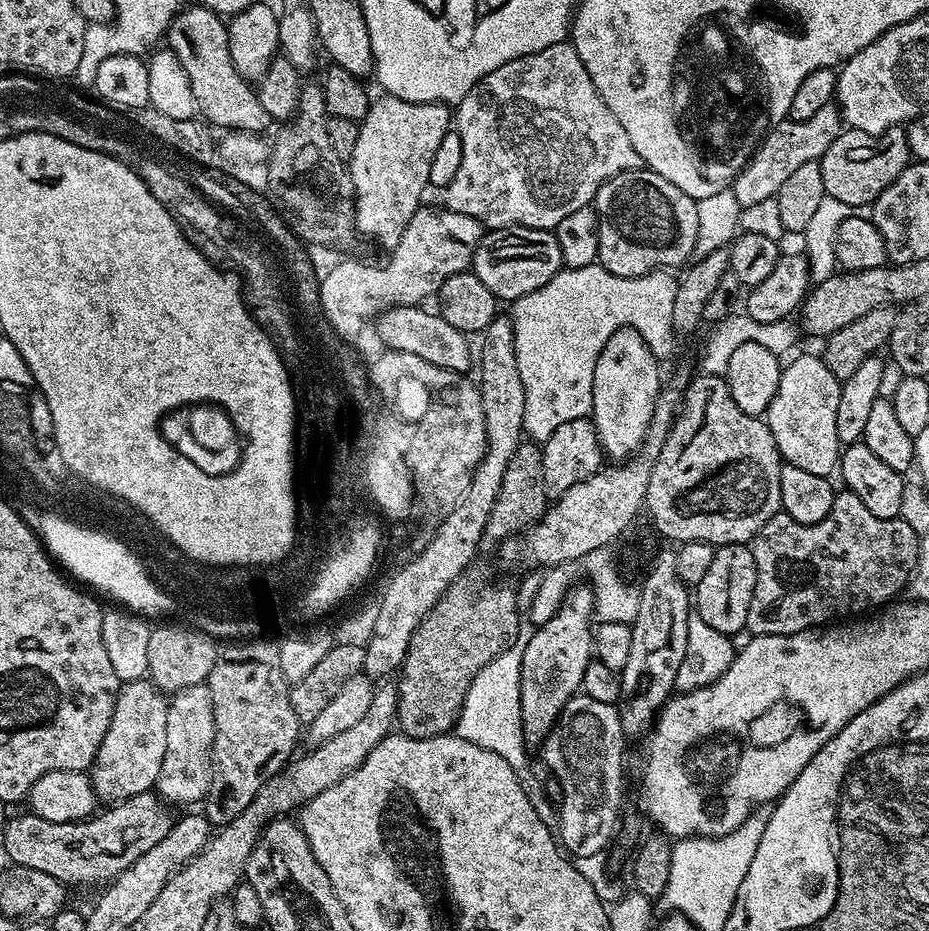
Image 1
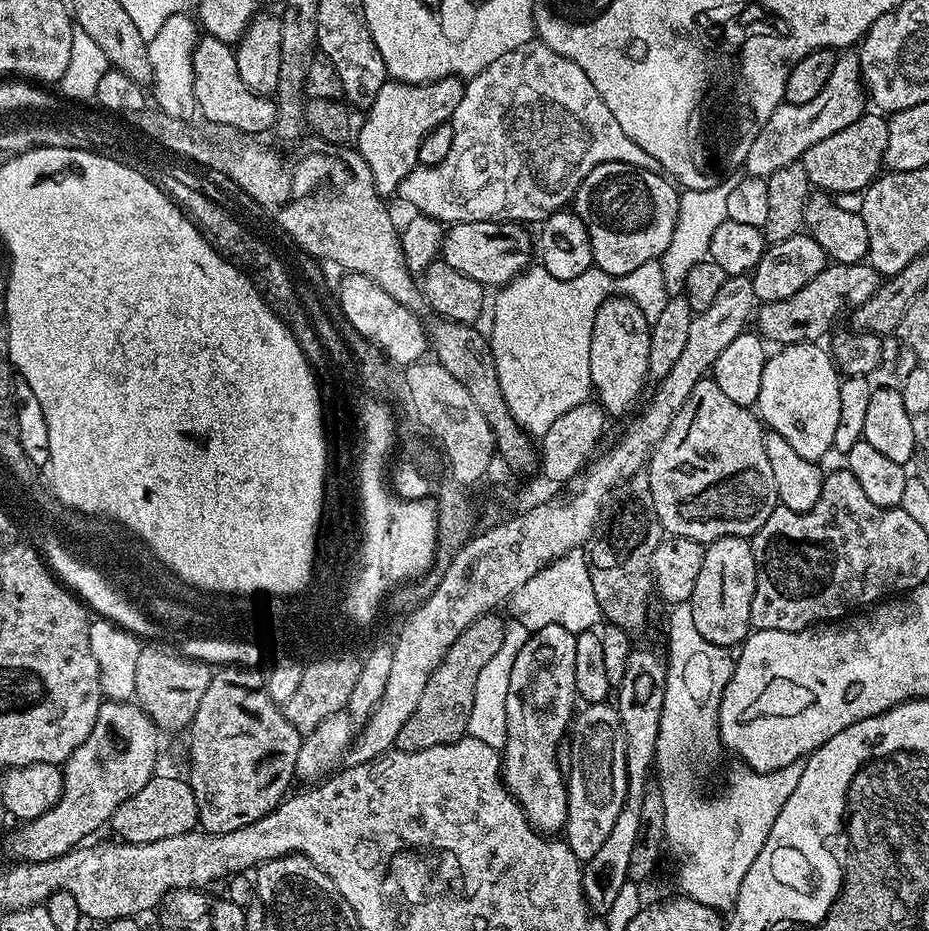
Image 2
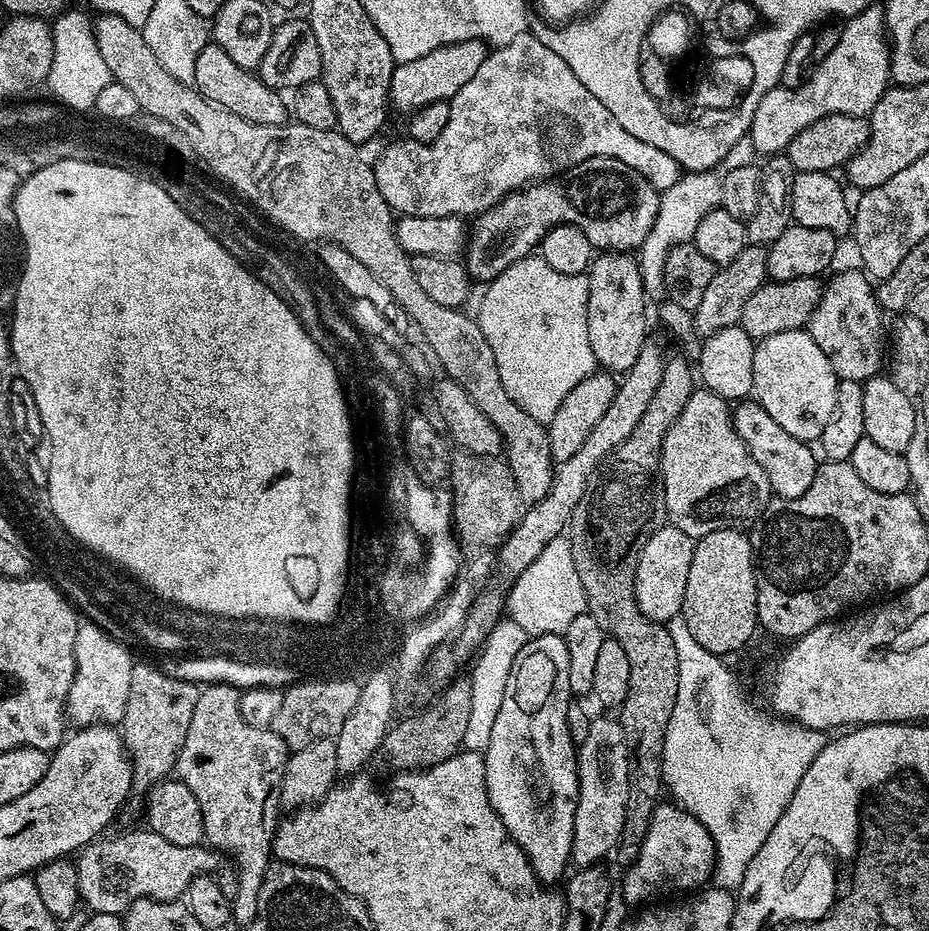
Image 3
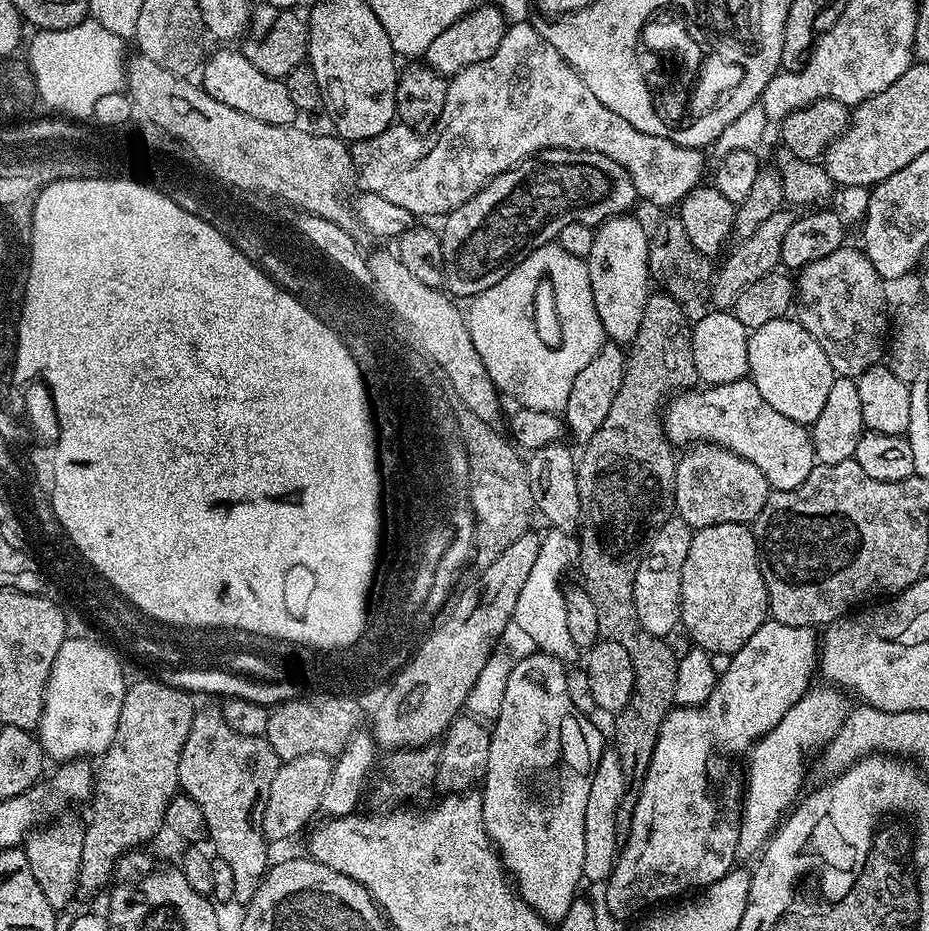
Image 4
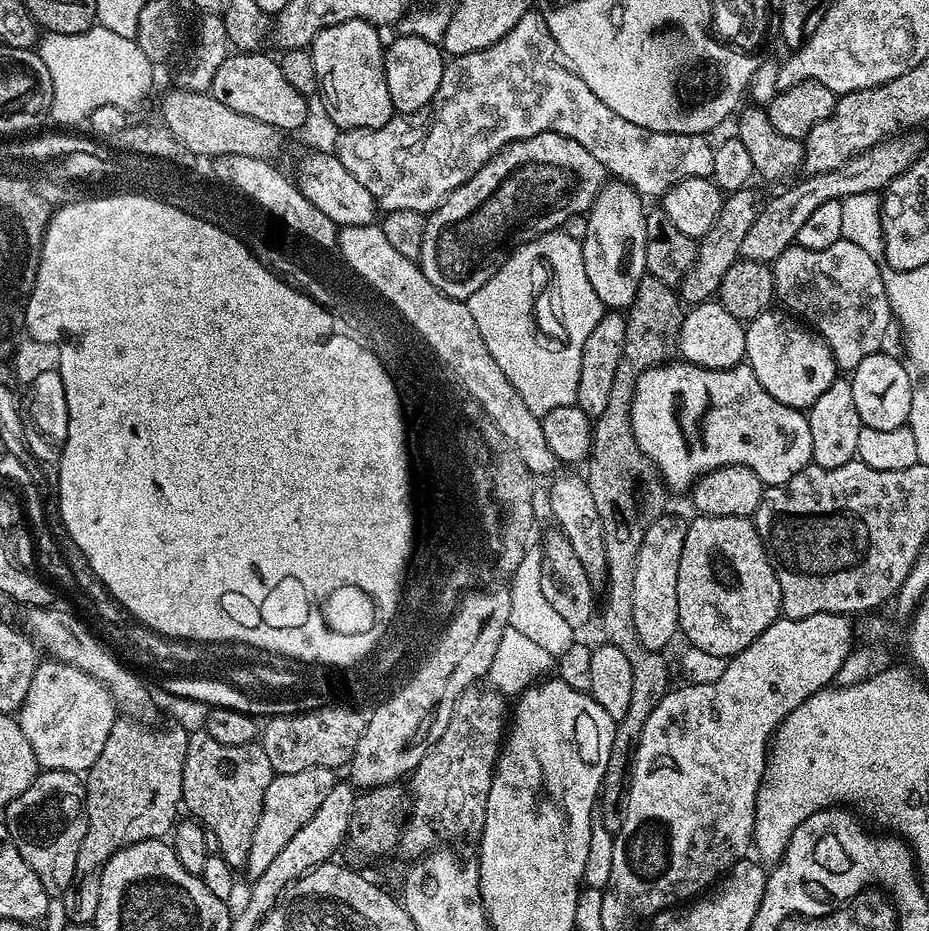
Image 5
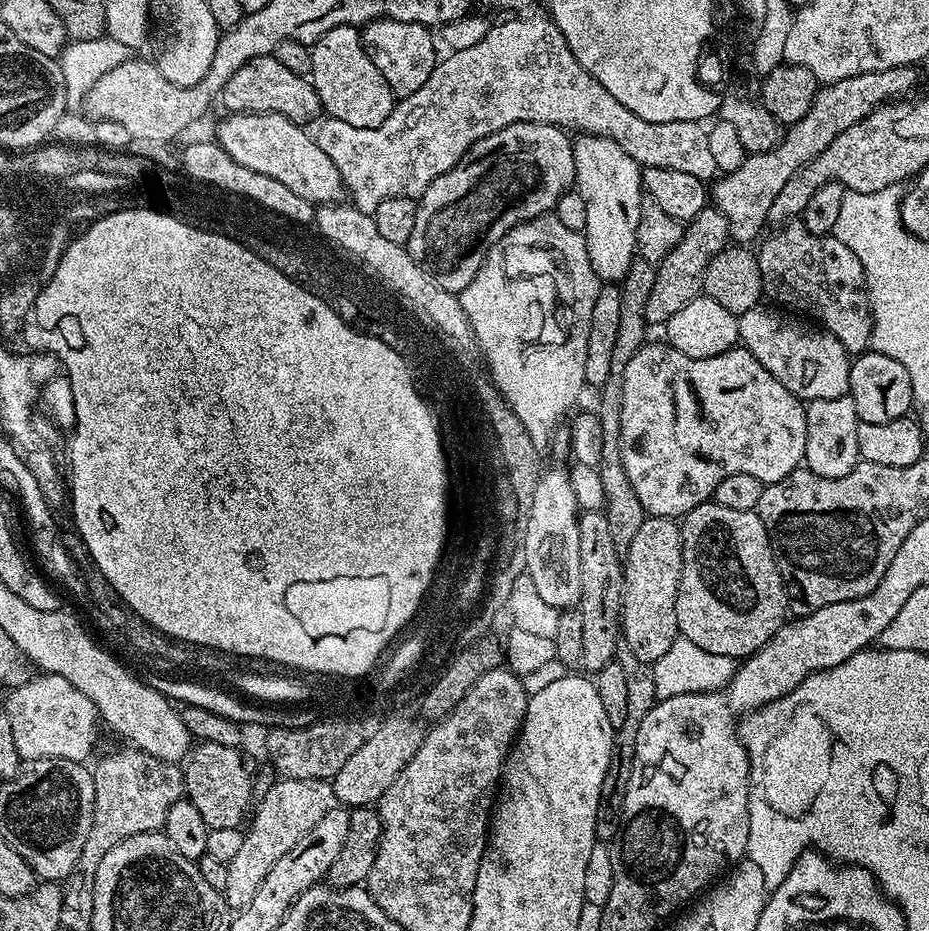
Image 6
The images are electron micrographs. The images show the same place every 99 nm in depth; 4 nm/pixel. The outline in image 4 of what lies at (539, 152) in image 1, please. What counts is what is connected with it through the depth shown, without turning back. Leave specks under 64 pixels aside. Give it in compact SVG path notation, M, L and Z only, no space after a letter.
M527 22L509 23L502 42L498 42L498 50L494 50L486 62L474 62L474 66L466 66L466 70L448 80L446 106L442 106L434 131L436 137L429 142L428 148L404 144L406 129L399 122L374 138L355 141L351 145L352 161L359 183L364 183L367 191L378 194L378 198L386 198L386 202L394 202L394 206L410 210L413 218L440 218L478 194L478 190L482 190L482 186L498 174L547 148L597 152L606 154L606 158L614 158L614 162L630 174L637 197L656 208L679 205L685 196L701 187L703 180L700 179L704 176L705 153L701 149L678 146L670 142L670 138L658 138L654 134L634 130L626 118L618 118L614 110L602 106L602 102L594 98L590 86L578 78L562 54L558 54L558 50L554 50L554 46L550 46L550 42L546 42L546 38Z

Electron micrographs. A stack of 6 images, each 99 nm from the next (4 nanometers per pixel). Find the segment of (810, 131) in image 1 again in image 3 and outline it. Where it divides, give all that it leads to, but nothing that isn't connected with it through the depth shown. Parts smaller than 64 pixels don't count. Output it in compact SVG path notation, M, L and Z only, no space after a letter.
M873 2L866 10L862 10L856 16L847 17L844 29L840 37L833 43L825 54L823 62L817 66L816 71L809 76L808 81L797 88L785 88L777 86L772 88L758 102L758 110L754 110L754 122L750 139L760 154L780 154L787 149L788 144L806 126L814 126L822 118L830 114L850 114L851 116L867 117L872 107L882 98L882 94L890 87L892 75L892 49L888 30L884 26L884 9L879 3Z

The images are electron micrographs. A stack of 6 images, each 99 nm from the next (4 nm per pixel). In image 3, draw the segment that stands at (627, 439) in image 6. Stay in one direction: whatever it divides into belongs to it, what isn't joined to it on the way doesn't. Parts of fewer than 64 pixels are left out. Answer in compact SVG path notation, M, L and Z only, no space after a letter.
M755 402L737 403L732 414L732 425L736 427L742 442L746 442L754 462L766 470L766 478L779 499L798 498L810 490L810 482L814 482L818 467L817 453L811 443L794 438L794 434L786 434L786 430L782 430L782 426L778 426L778 422L766 414L764 407Z

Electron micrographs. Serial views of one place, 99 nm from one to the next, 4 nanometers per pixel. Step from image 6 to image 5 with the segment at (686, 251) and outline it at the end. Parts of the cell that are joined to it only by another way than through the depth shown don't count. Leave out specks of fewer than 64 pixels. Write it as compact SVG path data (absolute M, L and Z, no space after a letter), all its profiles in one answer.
M755 187L739 188L736 192L725 195L724 205L710 230L696 245L696 265L689 270L678 285L678 296L685 305L703 304L711 301L719 293L722 278L735 260L741 259L740 251L745 235L754 226L762 207L762 196L755 192Z

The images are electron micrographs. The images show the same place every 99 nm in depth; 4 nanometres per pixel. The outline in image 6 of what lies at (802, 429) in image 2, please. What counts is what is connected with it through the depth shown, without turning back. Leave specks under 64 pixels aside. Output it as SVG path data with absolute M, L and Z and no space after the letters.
M764 307L751 308L739 316L739 343L750 354L754 354L754 358L758 358L758 362L762 362L762 366L766 366L766 370L770 370L770 374L774 374L774 378L778 378L778 382L782 382L782 386L786 386L786 390L793 392L799 400L807 402L848 395L852 360L842 342L838 342L838 338L823 328L813 326L795 315L785 314L775 307Z

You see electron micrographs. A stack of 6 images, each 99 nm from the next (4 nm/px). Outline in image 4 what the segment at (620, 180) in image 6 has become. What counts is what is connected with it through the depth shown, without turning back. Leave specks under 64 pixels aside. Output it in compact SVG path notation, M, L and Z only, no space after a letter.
M625 214L623 216L611 216L610 219L605 220L603 224L599 225L594 231L594 246L590 246L590 254L587 256L588 273L590 274L590 286L594 290L594 310L598 310L598 318L604 327L604 335L613 344L621 346L631 345L632 339L638 334L638 326L642 326L642 314L646 310L646 302L650 295L650 273L648 271L648 237L650 235L649 229L643 228L638 221L635 220L635 215Z

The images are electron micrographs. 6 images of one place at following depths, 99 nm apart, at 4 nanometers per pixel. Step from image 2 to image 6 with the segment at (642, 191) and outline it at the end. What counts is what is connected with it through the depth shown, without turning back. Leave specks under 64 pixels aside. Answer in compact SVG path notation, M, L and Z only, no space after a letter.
M511 124L470 146L460 161L446 174L434 178L430 186L418 197L416 209L418 218L414 222L414 231L406 245L414 262L442 290L459 294L474 282L484 254L489 252L511 228L525 224L539 216L547 216L556 204L576 183L574 164L574 140L565 129L556 124Z

